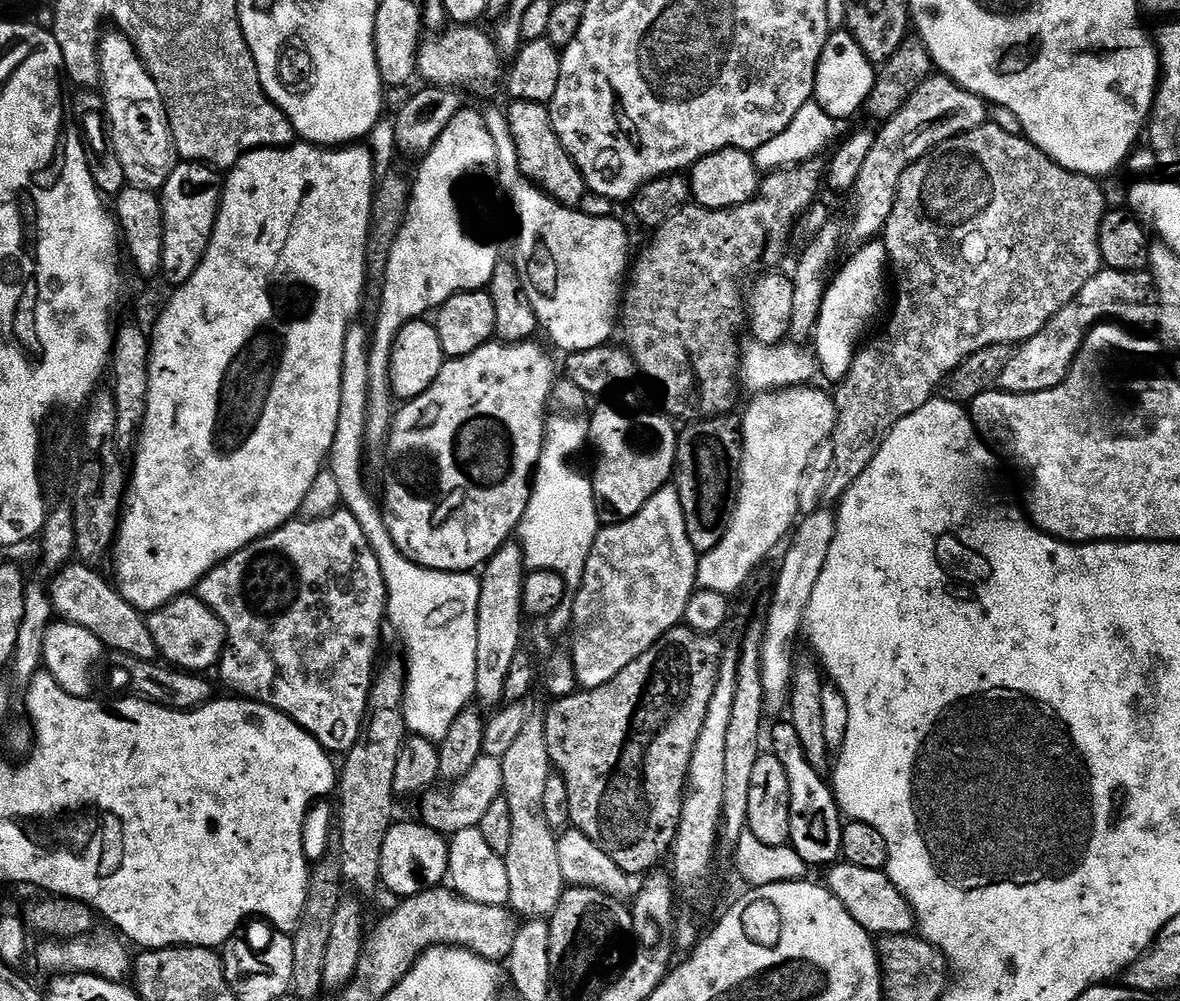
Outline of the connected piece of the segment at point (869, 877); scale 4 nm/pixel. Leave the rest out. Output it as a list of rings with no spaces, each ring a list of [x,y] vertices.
[[[840,862],[833,865],[829,872],[828,887],[846,906],[848,913],[870,934],[909,935],[915,929],[915,913],[910,903],[897,890],[885,871],[866,870],[865,867]]]

